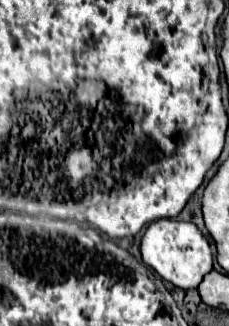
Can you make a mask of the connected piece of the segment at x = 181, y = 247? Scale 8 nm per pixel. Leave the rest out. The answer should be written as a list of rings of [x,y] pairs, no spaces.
[[[166,218],[152,222],[142,236],[140,254],[142,262],[150,266],[162,280],[182,290],[198,288],[202,276],[208,270],[212,270],[212,246],[208,238],[192,222],[166,220]]]

